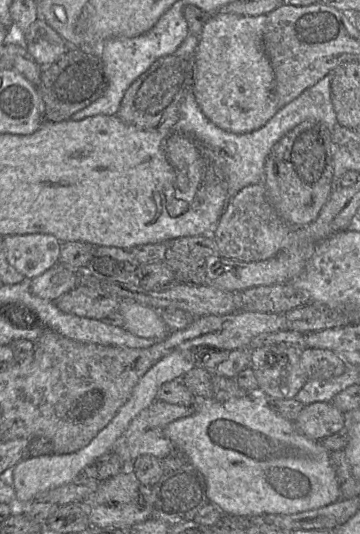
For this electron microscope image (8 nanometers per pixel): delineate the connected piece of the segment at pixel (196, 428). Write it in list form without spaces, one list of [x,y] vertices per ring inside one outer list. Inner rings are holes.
[[[261,393],[220,401],[196,398],[194,413],[175,420],[163,429],[164,435],[182,450],[204,476],[209,502],[226,516],[253,518],[264,514],[289,515],[317,509],[341,499],[340,485],[330,452],[319,441],[301,434],[291,422],[275,413]]]

